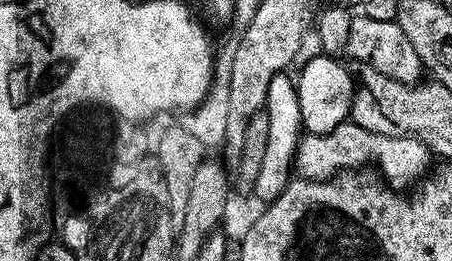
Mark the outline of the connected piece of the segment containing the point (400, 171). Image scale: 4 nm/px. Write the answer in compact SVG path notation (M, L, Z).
M348 120L342 122L331 134L304 133L299 139L299 147L295 153L294 169L300 178L326 180L348 168L366 167L368 163L377 167L378 173L391 189L403 192L427 177L433 166L433 155L421 140L370 134L356 122Z

